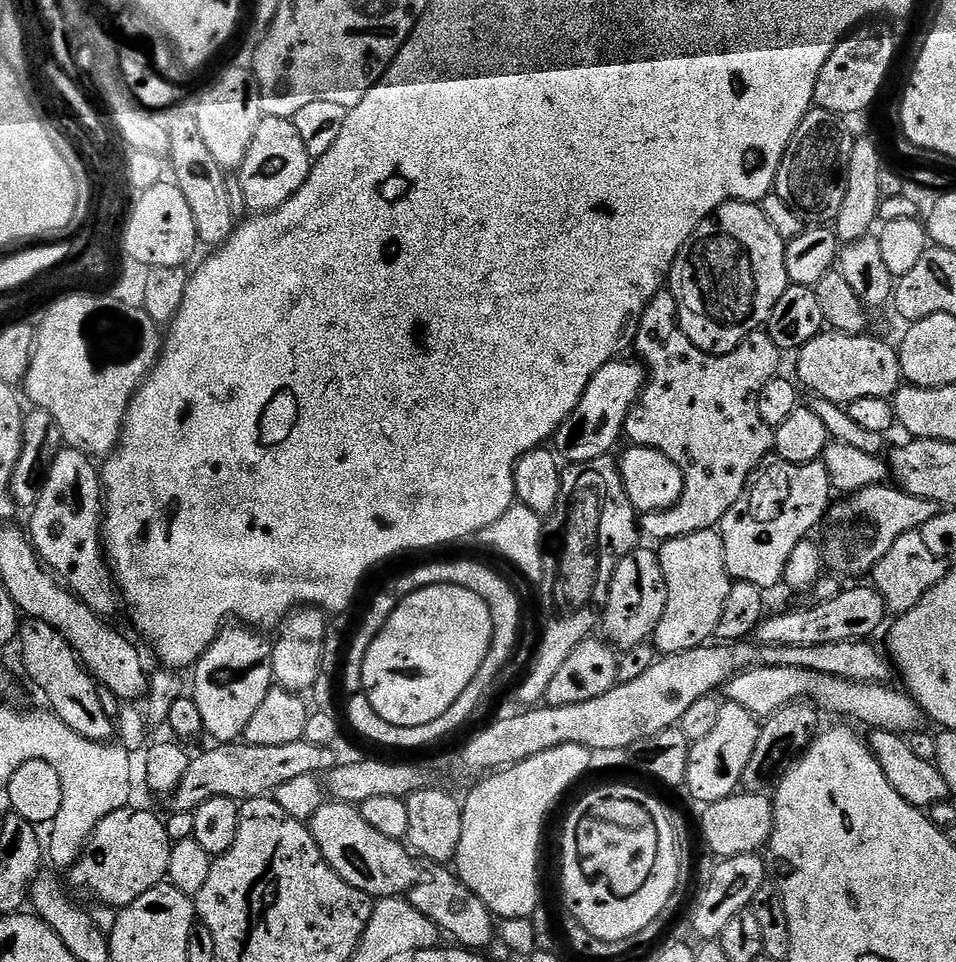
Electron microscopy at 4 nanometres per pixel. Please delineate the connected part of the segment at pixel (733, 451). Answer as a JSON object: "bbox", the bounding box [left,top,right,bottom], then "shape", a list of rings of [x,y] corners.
{"bbox":[624,290,782,542],"shape":[[[661,290],[646,306],[636,331],[634,352],[642,361],[647,376],[644,394],[639,404],[624,423],[624,436],[637,448],[653,448],[682,470],[684,489],[682,498],[673,508],[664,512],[641,515],[638,528],[641,533],[653,536],[656,542],[698,534],[707,528],[715,529],[722,522],[726,510],[742,498],[754,473],[769,459],[774,448],[774,430],[762,422],[758,414],[758,398],[766,386],[781,371],[782,349],[768,336],[767,331],[752,332],[739,346],[726,356],[704,352],[680,328],[680,308],[671,291]]]}

